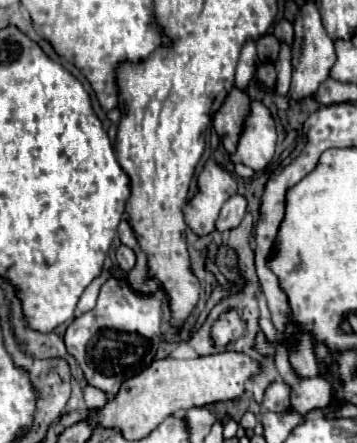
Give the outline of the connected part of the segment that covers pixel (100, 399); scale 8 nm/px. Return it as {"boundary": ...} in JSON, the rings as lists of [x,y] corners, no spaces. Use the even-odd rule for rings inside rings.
{"boundary":[[[85,387],[85,399],[83,403],[89,407],[89,409],[103,409],[107,403],[109,403],[109,397],[105,391],[101,389],[95,389],[95,387]]]}

